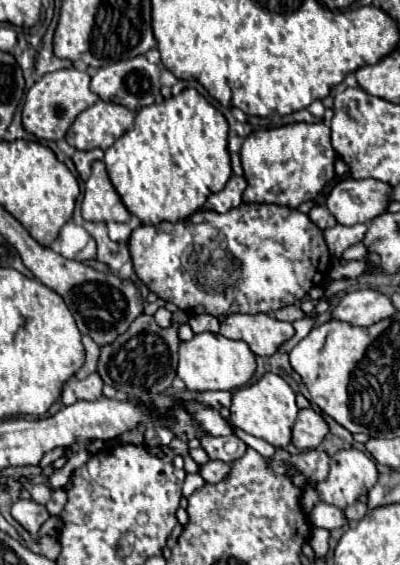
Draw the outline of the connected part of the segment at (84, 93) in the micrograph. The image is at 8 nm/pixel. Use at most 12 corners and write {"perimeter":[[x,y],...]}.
{"perimeter":[[55,70],[25,98],[23,128],[61,140],[99,100],[89,74]]}

